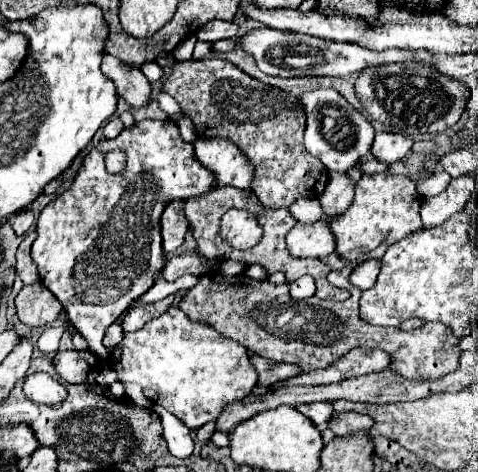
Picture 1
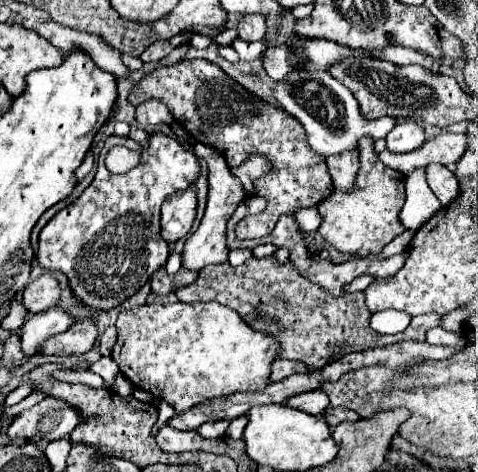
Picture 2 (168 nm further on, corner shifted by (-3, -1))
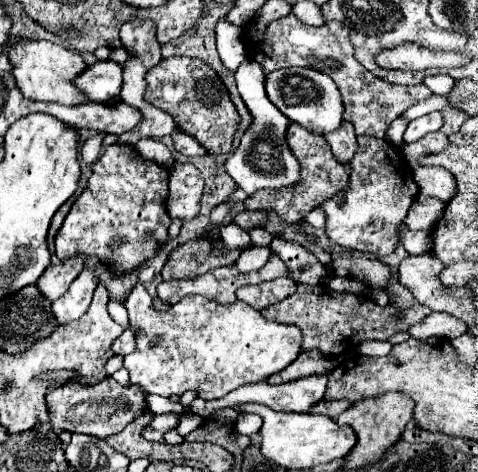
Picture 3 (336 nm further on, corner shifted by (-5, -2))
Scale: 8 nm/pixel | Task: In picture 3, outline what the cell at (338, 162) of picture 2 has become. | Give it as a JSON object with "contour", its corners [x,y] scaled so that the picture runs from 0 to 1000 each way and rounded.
{"contour":[[[720,258],[703,280],[682,288],[703,339],[711,339],[711,347],[732,347],[732,339],[741,335],[745,318],[749,318],[749,301],[745,301],[745,284],[736,263]]]}

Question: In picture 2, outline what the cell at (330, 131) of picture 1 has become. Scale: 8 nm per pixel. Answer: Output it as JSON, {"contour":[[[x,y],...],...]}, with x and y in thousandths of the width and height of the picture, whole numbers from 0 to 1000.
{"contour":[[[611,150],[598,167],[573,180],[573,206],[582,214],[582,227],[628,256],[628,265],[640,273],[649,311],[678,333],[745,316],[757,286],[799,294],[833,261],[828,248],[795,248],[787,256],[762,252],[749,235],[749,214],[741,210],[741,201],[732,201],[732,189],[724,189],[682,150]]]}

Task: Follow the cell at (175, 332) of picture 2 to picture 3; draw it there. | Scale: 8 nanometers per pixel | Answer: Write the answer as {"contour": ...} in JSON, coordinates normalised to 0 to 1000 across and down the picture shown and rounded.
{"contour":[[[285,606],[259,648],[276,699],[285,699],[285,742],[259,754],[272,814],[343,843],[410,826],[423,847],[456,847],[510,814],[552,809],[628,750],[628,699],[619,691],[561,682],[502,636],[469,648],[427,627],[389,627],[339,661],[322,653],[310,619]]]}

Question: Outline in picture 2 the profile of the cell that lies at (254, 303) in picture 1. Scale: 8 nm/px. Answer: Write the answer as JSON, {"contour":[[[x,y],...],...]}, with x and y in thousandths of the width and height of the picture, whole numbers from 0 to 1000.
{"contour":[[[569,540],[548,549],[527,544],[506,566],[485,566],[481,557],[435,561],[402,604],[377,608],[368,629],[381,642],[456,638],[494,655],[527,697],[552,701],[590,727],[582,756],[636,765],[657,782],[707,765],[724,748],[770,739],[778,731],[812,731],[845,718],[887,722],[895,697],[921,689],[921,667],[891,663],[862,672],[862,684],[841,706],[795,710],[774,697],[774,659],[762,642],[762,621],[720,621],[699,629],[686,617],[674,617],[661,600],[632,591],[607,553],[586,561]]]}

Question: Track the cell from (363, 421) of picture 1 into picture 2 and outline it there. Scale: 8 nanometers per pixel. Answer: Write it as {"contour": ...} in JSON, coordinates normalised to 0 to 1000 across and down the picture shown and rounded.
{"contour":[[[686,862],[686,867],[674,875],[674,883],[678,883],[678,892],[682,892],[690,905],[699,905],[699,900],[707,900],[707,896],[715,896],[715,892],[749,892],[749,888],[753,888],[741,871],[724,867],[724,862]]]}

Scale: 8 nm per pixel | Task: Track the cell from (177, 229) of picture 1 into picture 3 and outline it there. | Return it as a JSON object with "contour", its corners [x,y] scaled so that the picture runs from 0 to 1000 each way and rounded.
{"contour":[[[406,347],[356,352],[351,453],[360,466],[402,466],[418,449],[427,381]]]}

